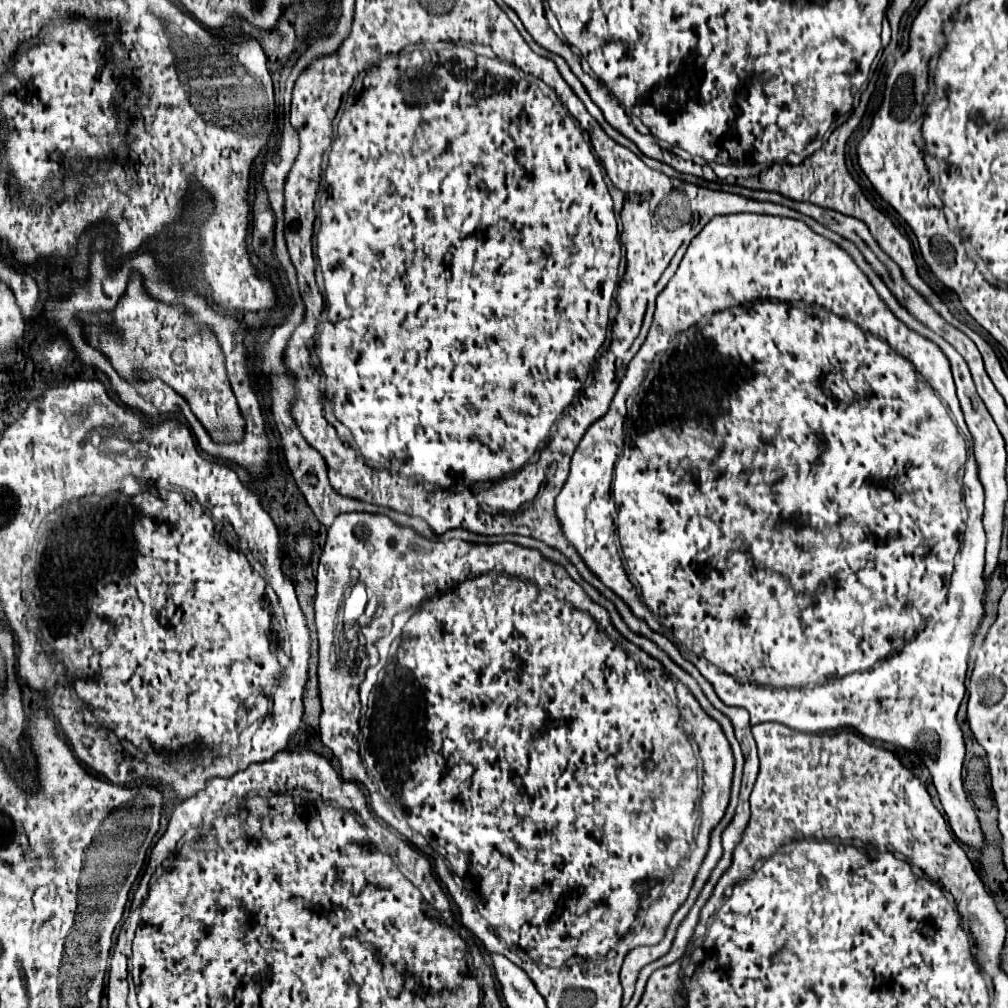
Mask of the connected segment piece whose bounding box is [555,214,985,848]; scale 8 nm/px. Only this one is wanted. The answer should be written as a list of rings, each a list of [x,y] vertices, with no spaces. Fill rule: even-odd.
[[[763,214],[715,216],[691,240],[675,276],[657,296],[653,324],[638,351],[639,354],[636,353],[633,357],[635,360],[645,360],[641,386],[641,372],[637,372],[637,376],[629,376],[629,372],[633,372],[633,364],[629,364],[629,370],[625,372],[625,378],[619,384],[609,412],[589,426],[573,454],[569,478],[555,500],[555,514],[565,540],[579,552],[587,568],[607,588],[611,588],[637,618],[645,620],[651,630],[673,640],[673,644],[681,652],[685,652],[685,660],[689,660],[705,676],[705,680],[711,682],[723,704],[745,708],[751,714],[753,726],[761,722],[779,722],[799,732],[825,732],[851,726],[867,738],[889,742],[915,754],[927,754],[925,766],[933,776],[933,784],[939,792],[943,810],[949,816],[951,830],[965,844],[981,848],[983,834],[975,810],[971,802],[967,802],[967,794],[963,790],[961,780],[965,744],[955,716],[965,694],[965,672],[969,652],[973,648],[973,638],[983,620],[985,530],[981,520],[985,488],[979,480],[979,466],[973,456],[973,446],[970,449],[971,434],[959,408],[949,360],[933,360],[933,368],[913,368],[911,358],[915,358],[915,354],[921,352],[927,354],[927,350],[931,350],[933,354],[933,350],[937,352],[939,346],[935,346],[931,340],[913,332],[899,318],[895,318],[893,312],[889,312],[889,308],[885,306],[885,302],[879,298],[877,290],[871,286],[869,278],[851,260],[851,256],[845,250],[841,250],[835,242],[815,234],[801,220]],[[937,394],[947,402],[957,424],[953,424],[945,404]]]

